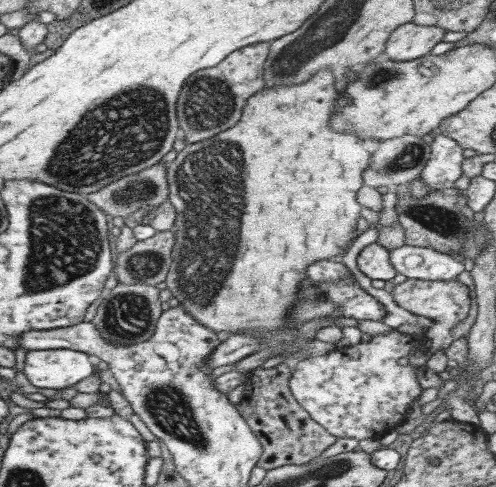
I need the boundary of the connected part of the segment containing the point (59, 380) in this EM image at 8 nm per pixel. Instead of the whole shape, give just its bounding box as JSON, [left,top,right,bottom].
[24,349,97,391]

